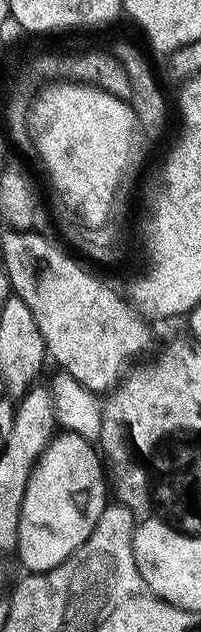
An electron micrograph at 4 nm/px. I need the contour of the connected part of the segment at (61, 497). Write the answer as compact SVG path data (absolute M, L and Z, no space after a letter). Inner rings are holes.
M60 430L51 436L47 448L43 450L35 468L31 470L29 483L21 493L21 517L19 518L19 543L17 558L31 573L51 571L61 565L95 531L105 504L109 499L109 483L105 478L105 463L92 440L75 432Z

